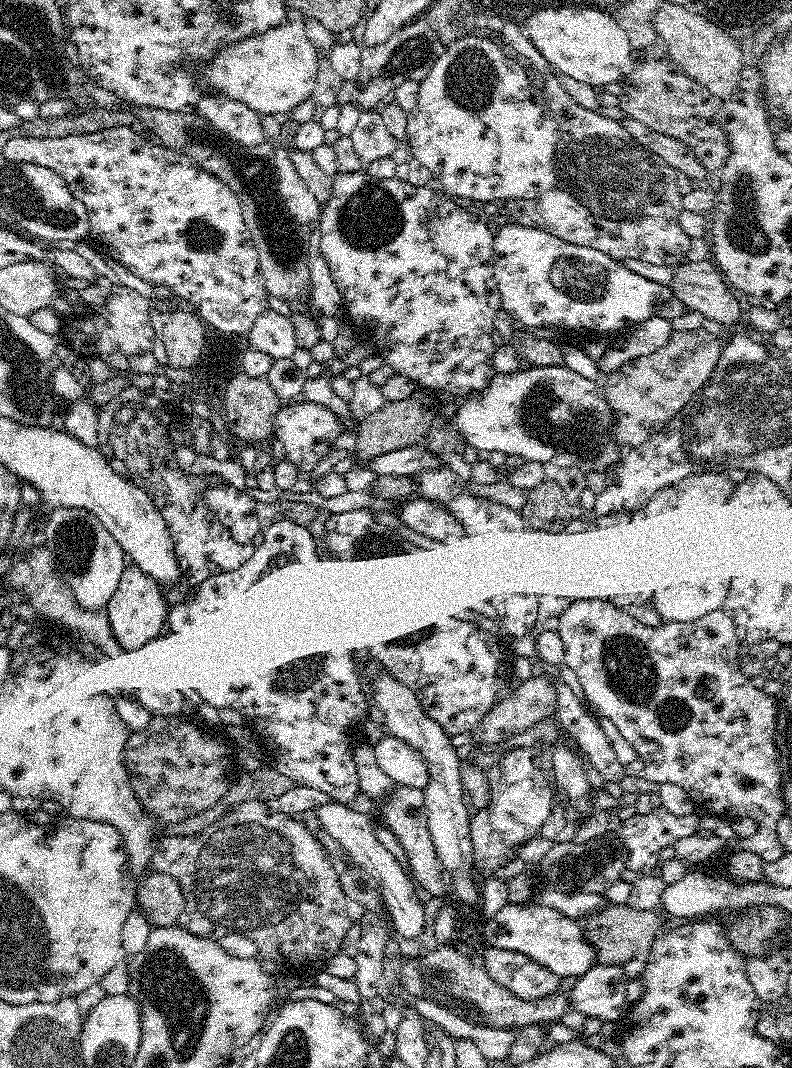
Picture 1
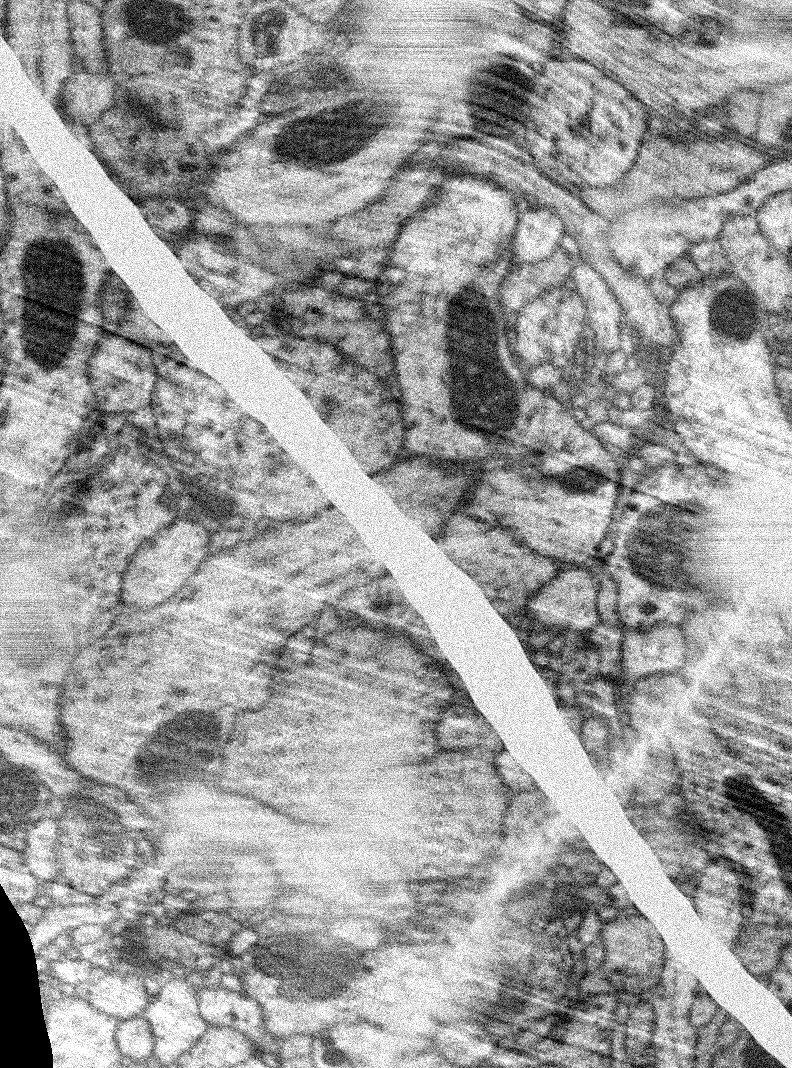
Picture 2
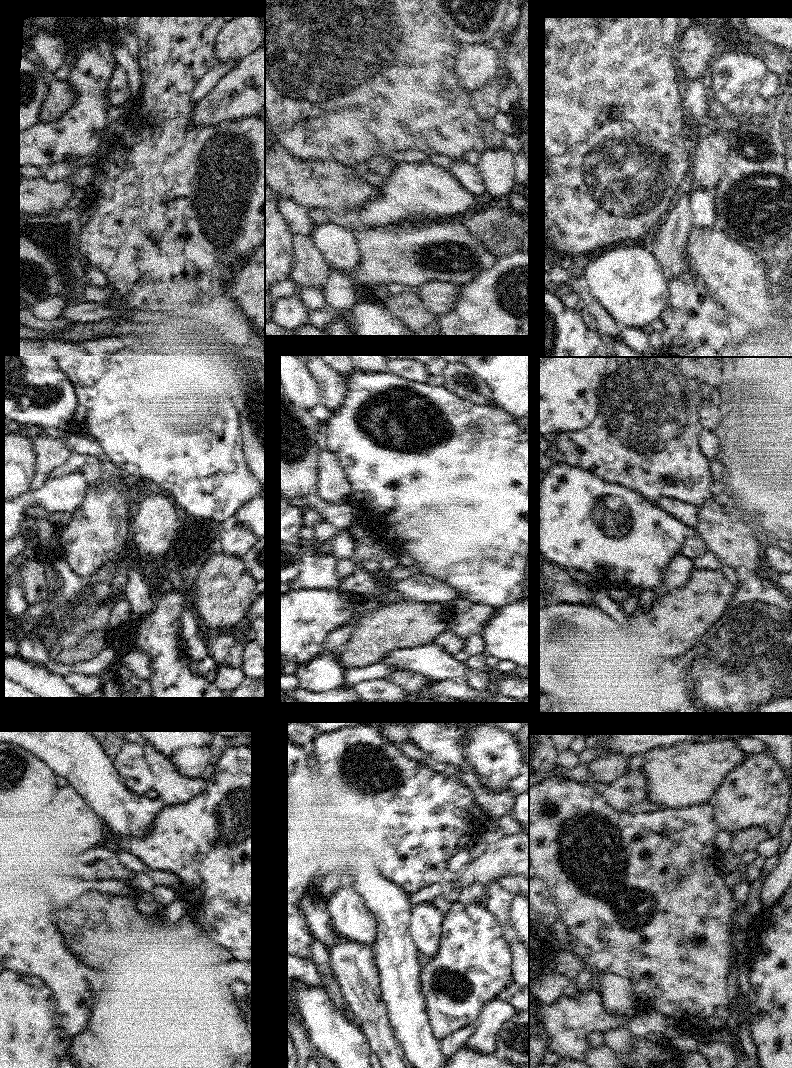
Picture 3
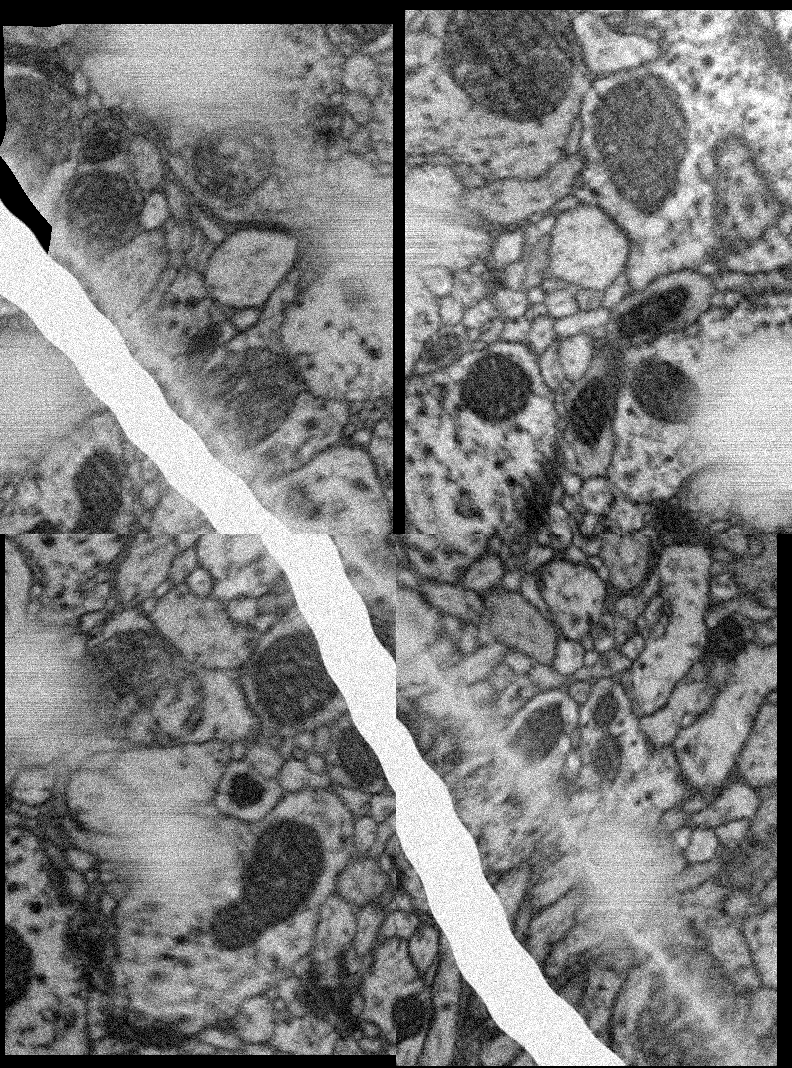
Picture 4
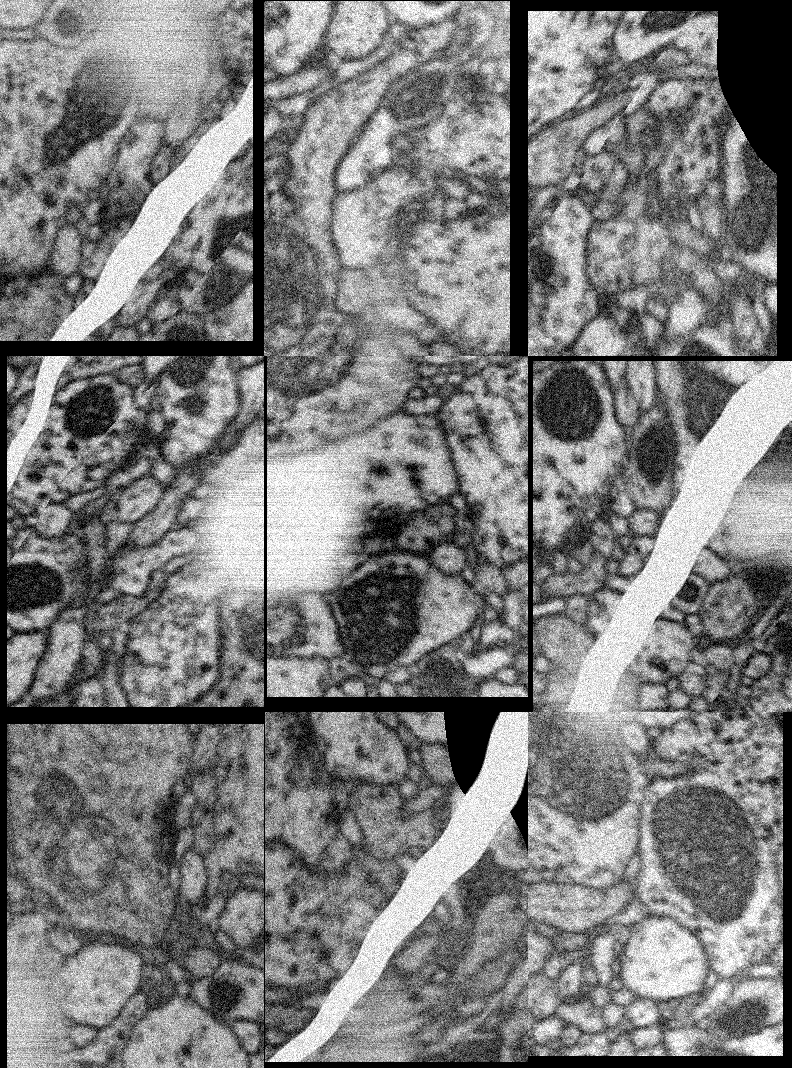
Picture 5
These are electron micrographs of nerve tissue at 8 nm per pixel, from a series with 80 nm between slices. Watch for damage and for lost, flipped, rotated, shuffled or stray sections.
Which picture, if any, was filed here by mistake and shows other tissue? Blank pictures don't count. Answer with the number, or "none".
2

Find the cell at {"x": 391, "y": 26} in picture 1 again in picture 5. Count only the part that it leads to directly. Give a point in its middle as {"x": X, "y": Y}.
{"x": 244, "y": 917}

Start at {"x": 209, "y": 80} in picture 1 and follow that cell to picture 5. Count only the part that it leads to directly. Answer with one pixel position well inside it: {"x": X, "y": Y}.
{"x": 664, "y": 961}

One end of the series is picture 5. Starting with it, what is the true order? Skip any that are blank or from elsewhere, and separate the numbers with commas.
5, 4, 3, 1

